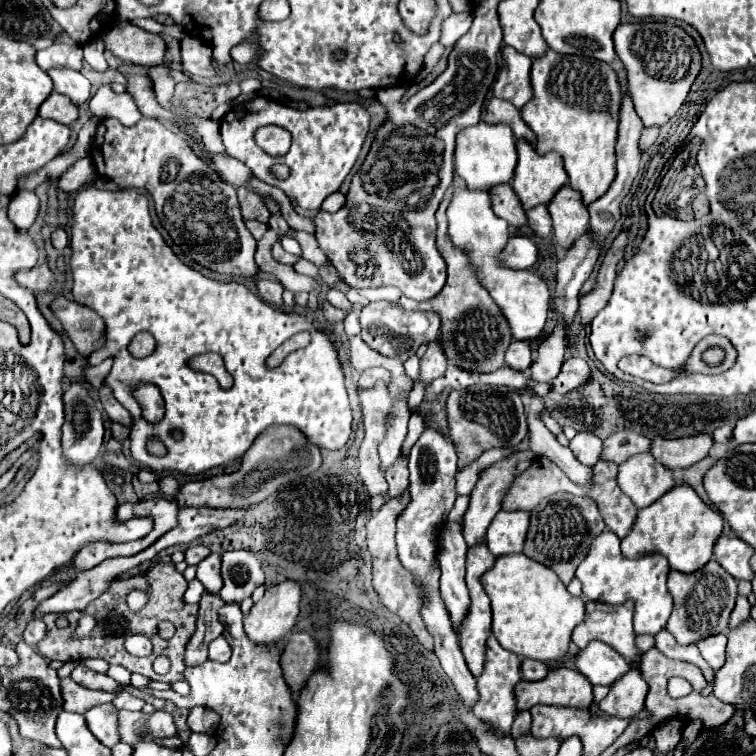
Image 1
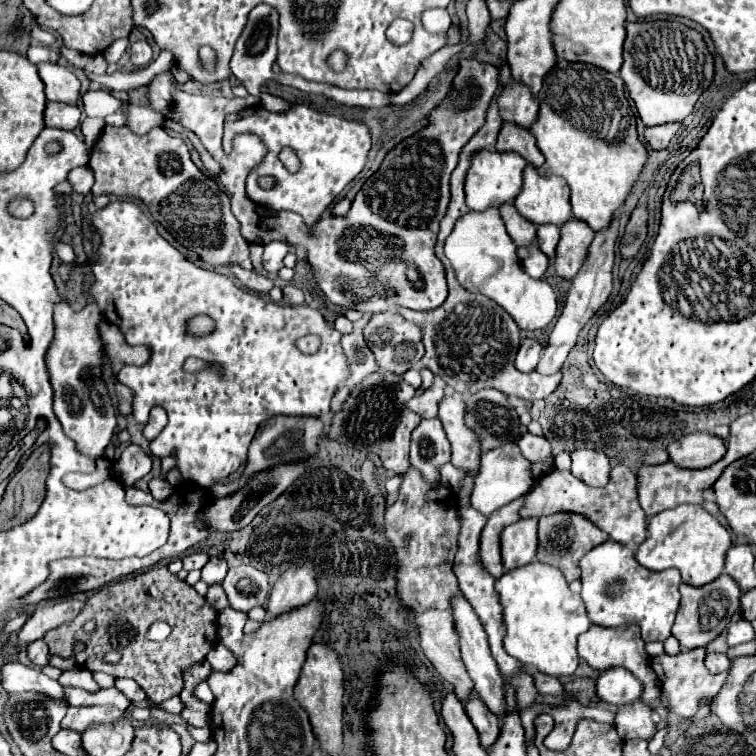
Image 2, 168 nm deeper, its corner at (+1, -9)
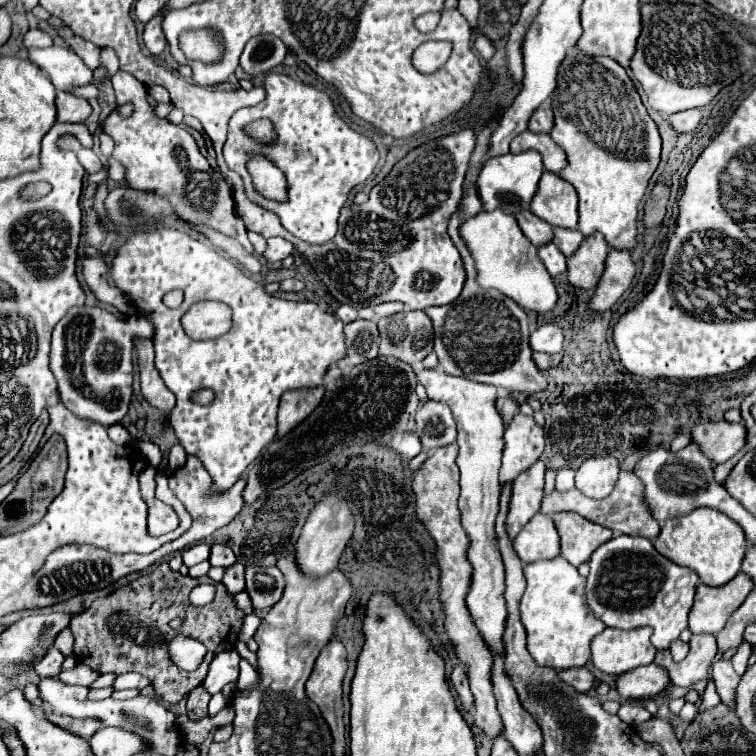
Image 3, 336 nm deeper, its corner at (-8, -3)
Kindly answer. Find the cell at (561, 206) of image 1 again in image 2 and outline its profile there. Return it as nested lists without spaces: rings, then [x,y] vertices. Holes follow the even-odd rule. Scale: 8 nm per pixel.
[[[569,220],[561,228],[561,240],[557,246],[557,256],[555,256],[555,270],[561,278],[573,280],[587,260],[587,248],[593,240],[595,232],[587,228],[587,224],[581,224],[579,220]]]

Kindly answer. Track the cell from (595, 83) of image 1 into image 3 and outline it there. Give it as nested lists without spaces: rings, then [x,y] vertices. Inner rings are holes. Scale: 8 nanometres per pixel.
[[[568,56],[558,68],[558,86],[552,92],[552,110],[554,128],[550,136],[568,156],[568,164],[564,170],[560,170],[558,176],[568,180],[576,188],[580,198],[578,230],[584,236],[592,232],[602,232],[606,242],[616,250],[634,248],[638,202],[642,200],[648,180],[652,178],[660,162],[660,134],[656,124],[648,116],[630,76],[620,64],[606,56]]]

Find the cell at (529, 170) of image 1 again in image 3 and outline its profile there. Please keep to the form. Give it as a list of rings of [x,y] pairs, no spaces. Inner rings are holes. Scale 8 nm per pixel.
[[[544,172],[530,210],[552,226],[576,228],[578,224],[578,194],[572,184],[564,182],[554,172]]]

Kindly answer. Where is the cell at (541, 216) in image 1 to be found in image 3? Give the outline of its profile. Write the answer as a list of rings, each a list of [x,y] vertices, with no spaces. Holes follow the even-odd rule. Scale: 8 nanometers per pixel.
[[[554,228],[554,238],[552,238],[552,242],[560,248],[560,252],[564,254],[564,256],[570,256],[574,250],[576,250],[576,246],[582,242],[582,234],[580,234],[580,230],[570,230],[570,228]]]

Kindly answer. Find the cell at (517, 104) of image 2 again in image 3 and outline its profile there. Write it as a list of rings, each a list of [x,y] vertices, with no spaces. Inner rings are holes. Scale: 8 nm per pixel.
[[[540,106],[532,112],[530,116],[530,124],[528,124],[528,130],[532,132],[550,132],[552,130],[552,110],[550,106]]]

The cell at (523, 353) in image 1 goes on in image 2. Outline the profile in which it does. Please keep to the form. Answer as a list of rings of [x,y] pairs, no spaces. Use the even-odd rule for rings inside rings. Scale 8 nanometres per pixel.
[[[525,338],[525,340],[521,342],[521,348],[519,348],[517,358],[515,358],[517,370],[521,370],[521,372],[531,372],[531,370],[535,370],[537,362],[539,362],[539,358],[541,358],[541,350],[543,350],[543,346],[541,346],[537,340]]]

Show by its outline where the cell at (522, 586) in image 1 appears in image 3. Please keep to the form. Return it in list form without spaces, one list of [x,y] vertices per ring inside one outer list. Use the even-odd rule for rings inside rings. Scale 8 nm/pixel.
[[[556,556],[552,560],[540,560],[534,564],[524,566],[524,578],[526,578],[526,590],[520,600],[520,620],[528,634],[528,652],[540,666],[552,666],[556,670],[564,668],[580,668],[590,660],[590,642],[596,634],[600,634],[606,626],[600,622],[594,612],[590,610],[586,602],[586,580],[578,574],[578,570],[568,564],[564,558]]]

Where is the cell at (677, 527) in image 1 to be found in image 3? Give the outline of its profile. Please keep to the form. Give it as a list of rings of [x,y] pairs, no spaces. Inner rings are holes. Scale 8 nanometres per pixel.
[[[696,508],[684,516],[668,518],[654,540],[654,548],[674,564],[692,568],[702,584],[722,586],[738,574],[746,552],[746,538],[744,530],[726,514],[712,508]]]

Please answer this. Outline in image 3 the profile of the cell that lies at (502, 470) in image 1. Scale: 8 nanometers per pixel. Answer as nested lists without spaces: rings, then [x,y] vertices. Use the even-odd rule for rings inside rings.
[[[518,414],[504,432],[504,456],[500,468],[500,484],[512,484],[524,470],[528,470],[544,450],[544,430],[532,416]]]

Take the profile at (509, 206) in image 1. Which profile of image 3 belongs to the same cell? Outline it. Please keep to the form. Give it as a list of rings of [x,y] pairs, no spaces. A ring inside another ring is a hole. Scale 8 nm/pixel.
[[[520,210],[516,212],[516,220],[520,230],[524,232],[524,236],[538,248],[546,242],[552,240],[552,226],[544,220],[540,220],[538,216],[534,216],[530,210]]]

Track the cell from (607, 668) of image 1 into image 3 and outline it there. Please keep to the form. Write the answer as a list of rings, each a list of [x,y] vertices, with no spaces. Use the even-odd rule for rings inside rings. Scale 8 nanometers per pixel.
[[[656,664],[638,666],[616,676],[616,692],[626,700],[646,700],[660,694],[670,682],[668,672]]]

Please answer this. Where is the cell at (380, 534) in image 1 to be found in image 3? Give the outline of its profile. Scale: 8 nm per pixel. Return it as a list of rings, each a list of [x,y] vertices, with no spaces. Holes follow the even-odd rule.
[[[456,444],[434,450],[432,456],[420,466],[420,470],[416,470],[412,480],[412,490],[416,496],[416,518],[426,526],[428,534],[436,542],[436,560],[440,568],[440,602],[446,614],[444,626],[458,660],[468,666],[468,680],[470,680],[470,690],[474,694],[474,708],[476,708],[474,724],[480,726],[490,738],[494,738],[502,732],[502,718],[496,710],[496,700],[490,682],[492,656],[488,652],[488,646],[484,646],[480,632],[476,632],[476,624],[466,606],[466,596],[472,584],[472,564],[468,562],[466,556],[470,548],[470,538],[460,522],[460,508],[458,508],[460,486],[458,486],[456,454],[458,454]]]

